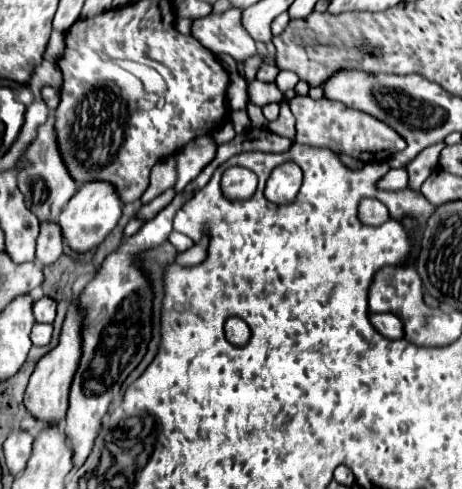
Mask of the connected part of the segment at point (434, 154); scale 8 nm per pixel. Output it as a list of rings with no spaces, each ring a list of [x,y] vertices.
[[[435,143],[427,149],[423,149],[405,169],[409,173],[409,189],[419,191],[423,181],[431,175],[431,171],[437,167],[437,159],[439,159],[439,151],[445,147],[445,143]]]

